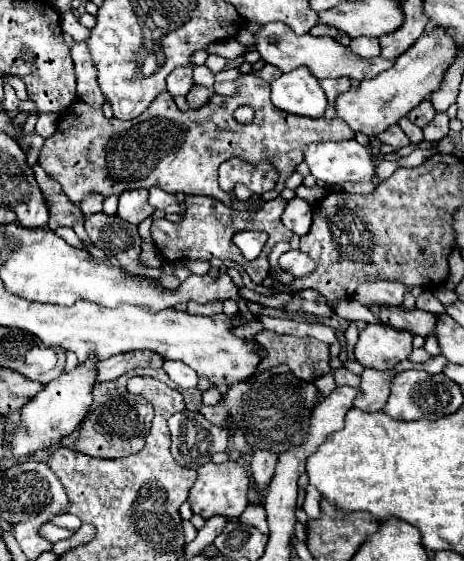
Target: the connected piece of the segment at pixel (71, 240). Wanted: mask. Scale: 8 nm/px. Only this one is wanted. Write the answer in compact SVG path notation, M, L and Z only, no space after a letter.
M59 227L57 231L55 231L61 239L65 239L69 245L75 245L75 247L83 247L83 241L75 235L75 231L69 227Z

